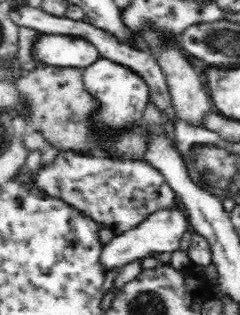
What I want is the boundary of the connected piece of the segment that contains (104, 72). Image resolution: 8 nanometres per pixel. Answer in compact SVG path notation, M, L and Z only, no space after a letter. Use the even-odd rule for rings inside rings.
M99 55L95 62L82 68L83 81L87 89L99 97L101 101L101 110L97 112L97 121L99 125L108 127L120 127L133 121L143 115L143 111L149 104L149 85L145 81L145 77L139 71L129 67L126 64L114 62L111 58Z

